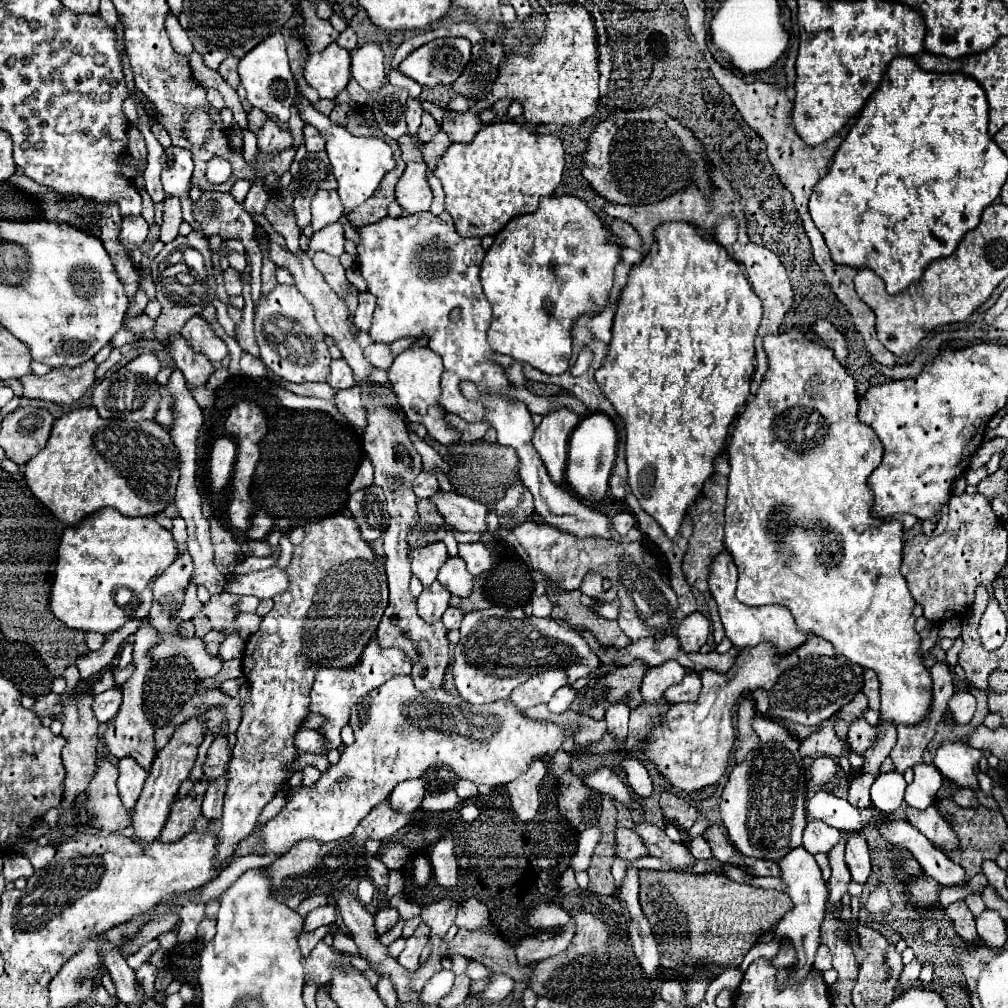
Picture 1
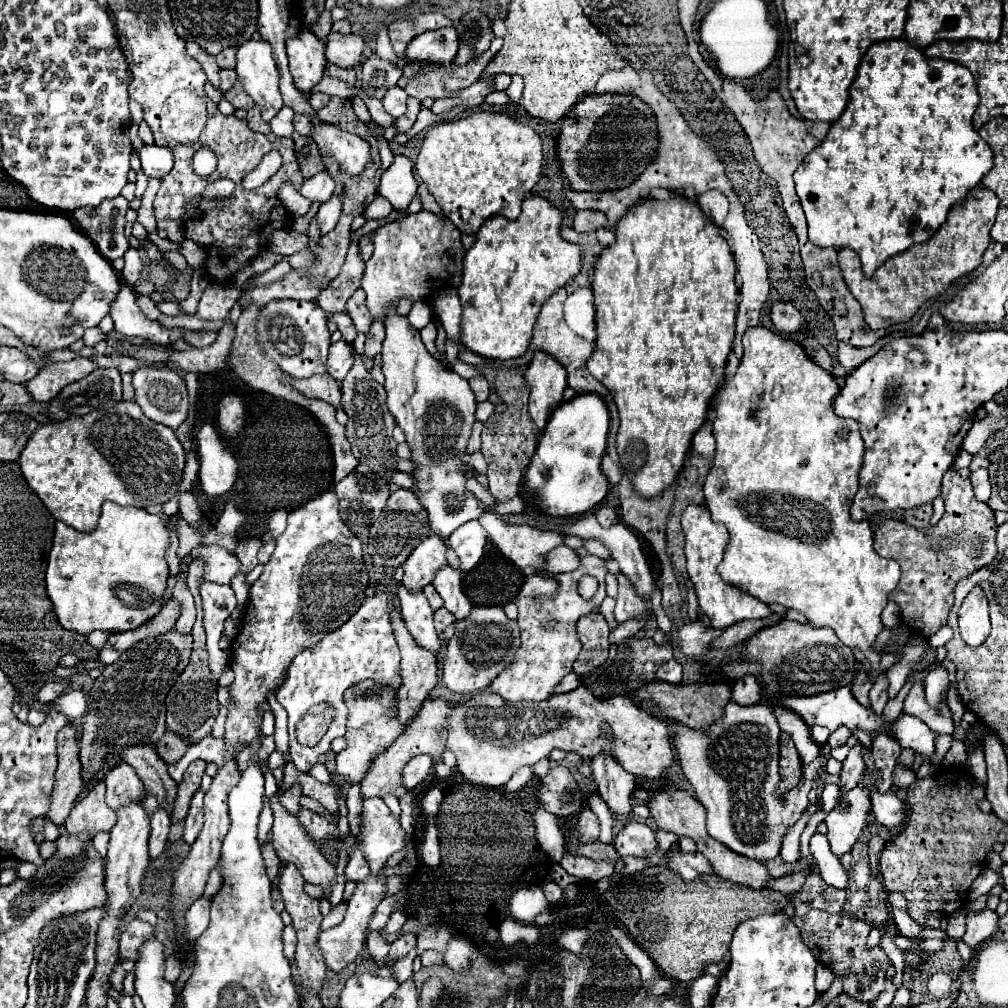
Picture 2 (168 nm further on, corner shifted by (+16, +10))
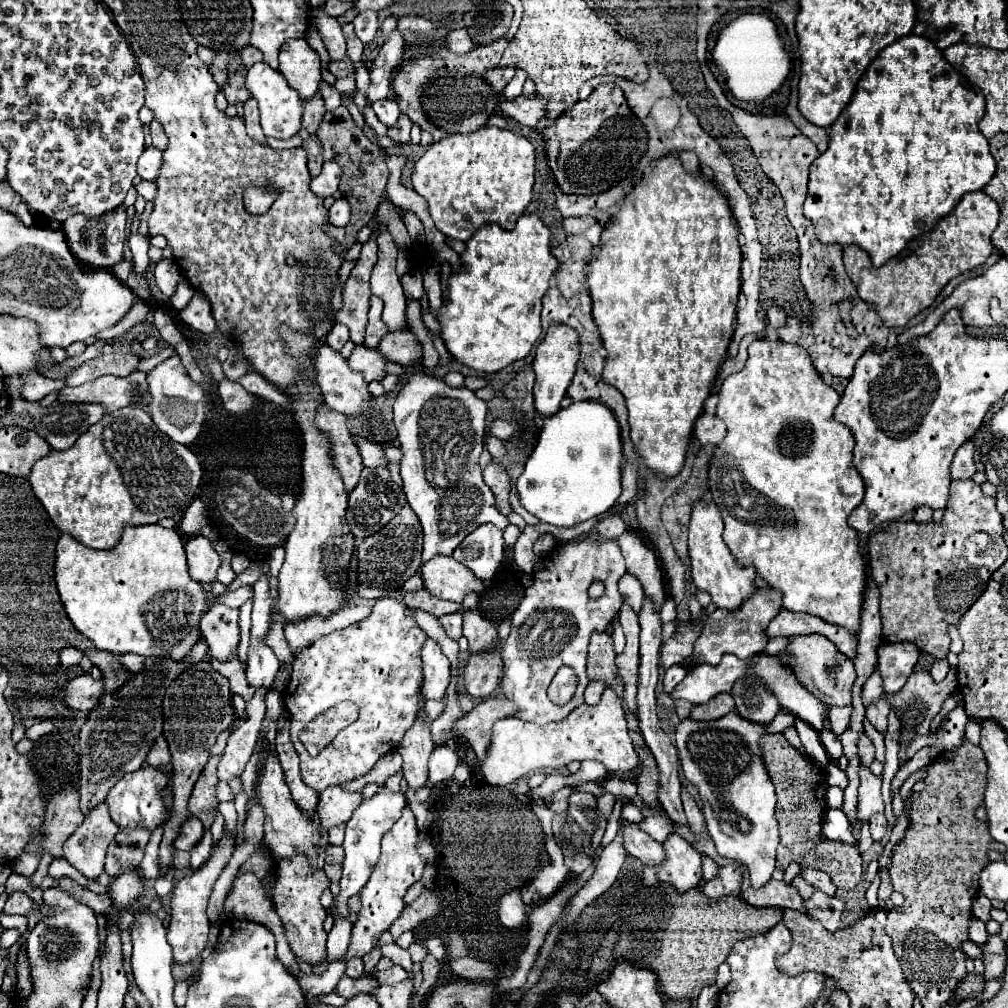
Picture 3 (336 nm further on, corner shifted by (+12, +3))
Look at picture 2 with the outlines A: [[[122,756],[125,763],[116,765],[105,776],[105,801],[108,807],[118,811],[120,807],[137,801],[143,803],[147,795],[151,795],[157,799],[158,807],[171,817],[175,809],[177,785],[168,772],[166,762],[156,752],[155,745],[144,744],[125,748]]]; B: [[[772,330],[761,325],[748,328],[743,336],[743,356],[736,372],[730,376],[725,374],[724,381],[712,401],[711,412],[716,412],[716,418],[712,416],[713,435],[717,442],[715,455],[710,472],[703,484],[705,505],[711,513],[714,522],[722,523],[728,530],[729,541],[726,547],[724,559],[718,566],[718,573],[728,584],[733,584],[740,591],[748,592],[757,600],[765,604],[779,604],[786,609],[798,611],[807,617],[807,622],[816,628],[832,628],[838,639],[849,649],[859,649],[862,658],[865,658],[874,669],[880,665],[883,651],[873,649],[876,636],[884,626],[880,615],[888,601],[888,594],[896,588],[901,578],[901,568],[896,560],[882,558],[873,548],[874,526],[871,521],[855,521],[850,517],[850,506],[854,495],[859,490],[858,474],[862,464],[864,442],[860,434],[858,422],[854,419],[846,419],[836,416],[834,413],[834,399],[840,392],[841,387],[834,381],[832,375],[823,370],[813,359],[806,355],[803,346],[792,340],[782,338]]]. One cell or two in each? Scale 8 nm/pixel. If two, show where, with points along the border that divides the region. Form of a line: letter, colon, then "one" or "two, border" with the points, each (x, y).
A: two, border (125, 763), (135, 771), (147, 794)
B: one

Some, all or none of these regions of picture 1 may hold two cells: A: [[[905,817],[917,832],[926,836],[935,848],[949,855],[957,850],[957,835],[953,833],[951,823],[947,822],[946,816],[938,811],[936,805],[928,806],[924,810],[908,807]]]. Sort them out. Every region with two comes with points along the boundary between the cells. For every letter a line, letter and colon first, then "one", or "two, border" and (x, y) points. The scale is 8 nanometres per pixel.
A: one

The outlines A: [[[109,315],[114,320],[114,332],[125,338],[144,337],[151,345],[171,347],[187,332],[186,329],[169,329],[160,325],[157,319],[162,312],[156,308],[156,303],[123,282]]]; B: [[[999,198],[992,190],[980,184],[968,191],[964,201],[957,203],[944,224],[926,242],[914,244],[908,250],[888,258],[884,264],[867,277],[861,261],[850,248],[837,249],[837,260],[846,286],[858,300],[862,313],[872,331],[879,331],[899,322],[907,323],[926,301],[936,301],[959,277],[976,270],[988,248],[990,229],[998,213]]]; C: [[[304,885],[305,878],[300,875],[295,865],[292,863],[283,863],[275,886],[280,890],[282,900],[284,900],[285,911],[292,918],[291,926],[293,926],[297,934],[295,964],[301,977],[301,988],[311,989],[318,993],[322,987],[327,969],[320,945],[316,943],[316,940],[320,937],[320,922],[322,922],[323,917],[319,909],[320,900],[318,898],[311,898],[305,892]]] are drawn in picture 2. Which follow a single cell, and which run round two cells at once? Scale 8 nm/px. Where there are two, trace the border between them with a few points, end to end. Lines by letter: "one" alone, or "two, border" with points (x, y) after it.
A: two, border (135, 292), (133, 294), (135, 304), (147, 317), (156, 321)
B: one
C: one

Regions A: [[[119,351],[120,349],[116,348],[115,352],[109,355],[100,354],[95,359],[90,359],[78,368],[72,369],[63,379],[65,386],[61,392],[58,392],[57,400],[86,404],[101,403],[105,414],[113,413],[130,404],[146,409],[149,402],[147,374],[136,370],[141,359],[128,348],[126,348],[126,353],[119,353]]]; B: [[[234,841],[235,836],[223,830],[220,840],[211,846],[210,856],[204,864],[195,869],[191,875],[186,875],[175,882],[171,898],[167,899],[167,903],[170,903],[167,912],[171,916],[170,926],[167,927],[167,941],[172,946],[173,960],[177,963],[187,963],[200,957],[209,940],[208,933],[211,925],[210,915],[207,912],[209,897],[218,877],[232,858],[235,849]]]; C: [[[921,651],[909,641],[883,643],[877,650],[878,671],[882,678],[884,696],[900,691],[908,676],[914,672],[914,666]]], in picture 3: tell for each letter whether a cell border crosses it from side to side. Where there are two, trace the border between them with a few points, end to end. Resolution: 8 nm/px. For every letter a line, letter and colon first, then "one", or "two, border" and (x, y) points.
A: two, border (135, 370), (125, 376), (106, 373), (78, 385), (65, 386)
B: one
C: one

